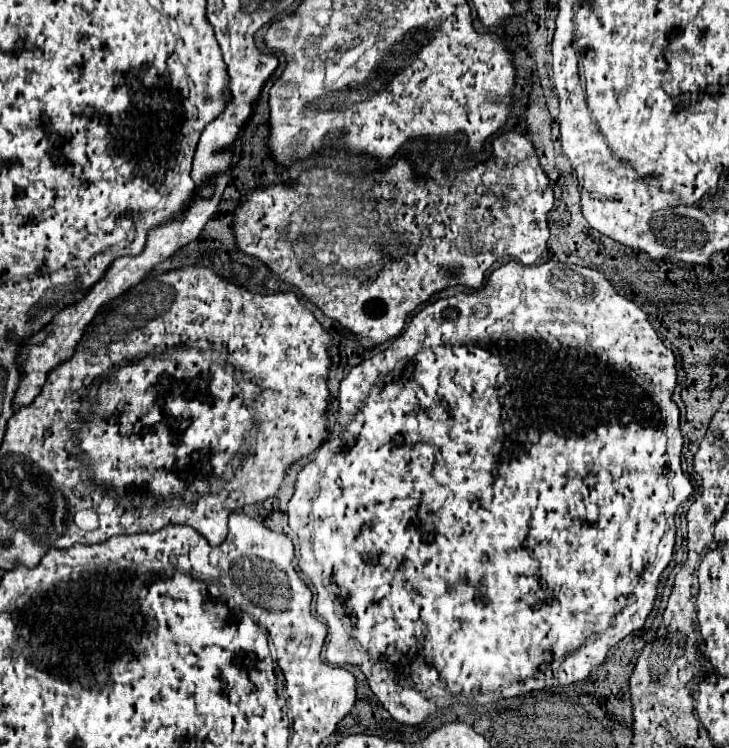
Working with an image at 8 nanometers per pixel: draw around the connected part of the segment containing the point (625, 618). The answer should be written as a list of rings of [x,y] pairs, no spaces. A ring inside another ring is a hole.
[[[511,260],[511,262],[503,264],[501,268],[497,268],[489,276],[489,280],[485,282],[483,288],[427,304],[421,312],[417,312],[409,320],[407,328],[391,342],[391,346],[387,350],[363,360],[349,372],[347,378],[341,380],[341,392],[339,392],[341,398],[339,398],[339,410],[337,410],[335,424],[333,424],[329,436],[325,438],[325,442],[313,452],[313,458],[299,470],[297,482],[295,482],[295,494],[289,500],[289,526],[299,536],[299,548],[303,544],[303,554],[299,556],[297,564],[315,588],[315,594],[317,594],[315,596],[315,610],[317,610],[319,618],[323,618],[327,624],[327,650],[325,650],[327,662],[333,666],[339,666],[339,664],[357,666],[367,676],[367,682],[369,682],[373,694],[383,704],[383,708],[397,722],[407,724],[407,726],[421,724],[429,714],[433,714],[443,704],[447,706],[449,702],[473,702],[475,698],[479,698],[481,704],[487,704],[487,702],[495,702],[499,698],[521,696],[531,690],[545,688],[545,686],[565,686],[565,684],[585,680],[591,674],[591,670],[605,660],[611,646],[615,646],[625,636],[633,634],[635,630],[639,630],[645,624],[645,618],[649,616],[653,602],[655,602],[659,578],[673,556],[677,506],[693,492],[693,486],[681,468],[683,435],[679,430],[679,408],[671,398],[675,386],[677,386],[677,370],[675,370],[673,350],[667,348],[659,340],[657,332],[651,328],[651,324],[647,320],[647,314],[639,306],[635,306],[631,300],[619,296],[615,292],[615,288],[609,284],[609,280],[601,272],[591,270],[591,268],[563,264],[563,262],[545,262],[539,266],[525,266],[521,262]],[[317,494],[333,494],[335,498],[323,498],[323,506],[317,506],[317,510],[315,510],[313,500],[317,498]],[[311,554],[315,554],[317,564],[311,564]],[[477,658],[481,658],[481,662],[471,666],[471,660],[477,660]]]

